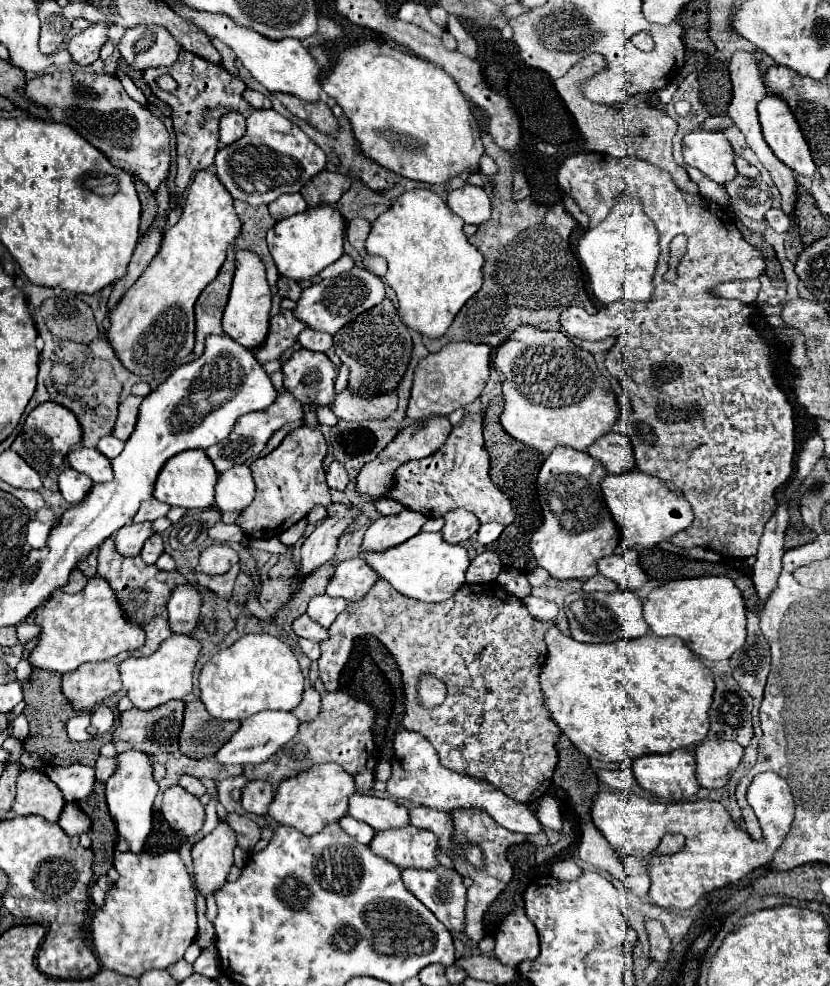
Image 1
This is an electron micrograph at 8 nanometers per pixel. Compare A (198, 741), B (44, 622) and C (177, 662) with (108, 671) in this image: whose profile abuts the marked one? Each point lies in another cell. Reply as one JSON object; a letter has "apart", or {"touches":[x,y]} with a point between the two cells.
{"A":"apart","B":{"touches":[95,661]},"C":{"touches":[119,673]}}

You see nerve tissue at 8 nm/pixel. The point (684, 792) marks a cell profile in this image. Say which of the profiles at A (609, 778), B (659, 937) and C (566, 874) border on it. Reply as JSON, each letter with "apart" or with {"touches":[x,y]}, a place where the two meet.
{"A":{"touches":[634,777]},"B":"apart","C":"apart"}

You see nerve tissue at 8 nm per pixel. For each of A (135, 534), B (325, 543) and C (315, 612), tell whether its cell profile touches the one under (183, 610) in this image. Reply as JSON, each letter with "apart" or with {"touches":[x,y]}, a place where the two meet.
{"A":"apart","B":"apart","C":"apart"}

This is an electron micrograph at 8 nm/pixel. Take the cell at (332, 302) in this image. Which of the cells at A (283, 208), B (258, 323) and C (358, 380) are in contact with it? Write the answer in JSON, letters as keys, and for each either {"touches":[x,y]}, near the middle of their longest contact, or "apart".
{"A":"apart","B":"apart","C":{"touches":[359,315]}}

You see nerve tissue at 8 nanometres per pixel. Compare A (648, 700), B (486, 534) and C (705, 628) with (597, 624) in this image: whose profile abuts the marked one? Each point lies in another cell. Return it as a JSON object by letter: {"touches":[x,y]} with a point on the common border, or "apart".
{"A":{"touches":[605,642]},"B":"apart","C":{"touches":[643,616]}}

